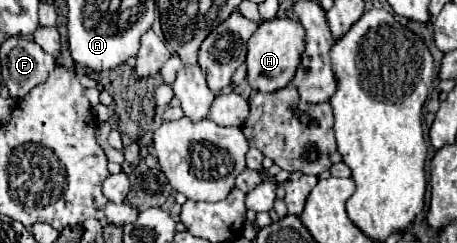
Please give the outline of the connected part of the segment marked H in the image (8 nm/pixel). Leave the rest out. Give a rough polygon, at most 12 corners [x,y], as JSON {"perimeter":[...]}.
{"perimeter":[[292,18],[260,22],[248,42],[248,84],[290,84],[304,52]]}

